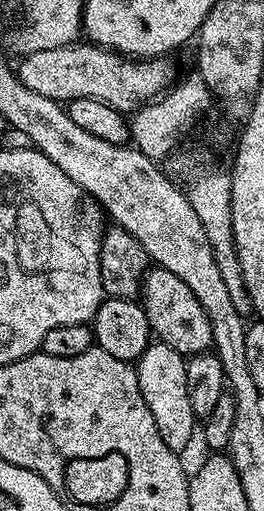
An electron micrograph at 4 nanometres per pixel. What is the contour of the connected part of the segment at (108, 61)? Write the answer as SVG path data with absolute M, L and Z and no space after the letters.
M75 43L25 56L20 61L20 69L18 65L18 76L30 91L38 91L38 95L46 95L46 99L61 103L90 99L121 111L132 111L172 88L178 72L175 63L168 60L172 59L167 56L133 59L99 45Z

